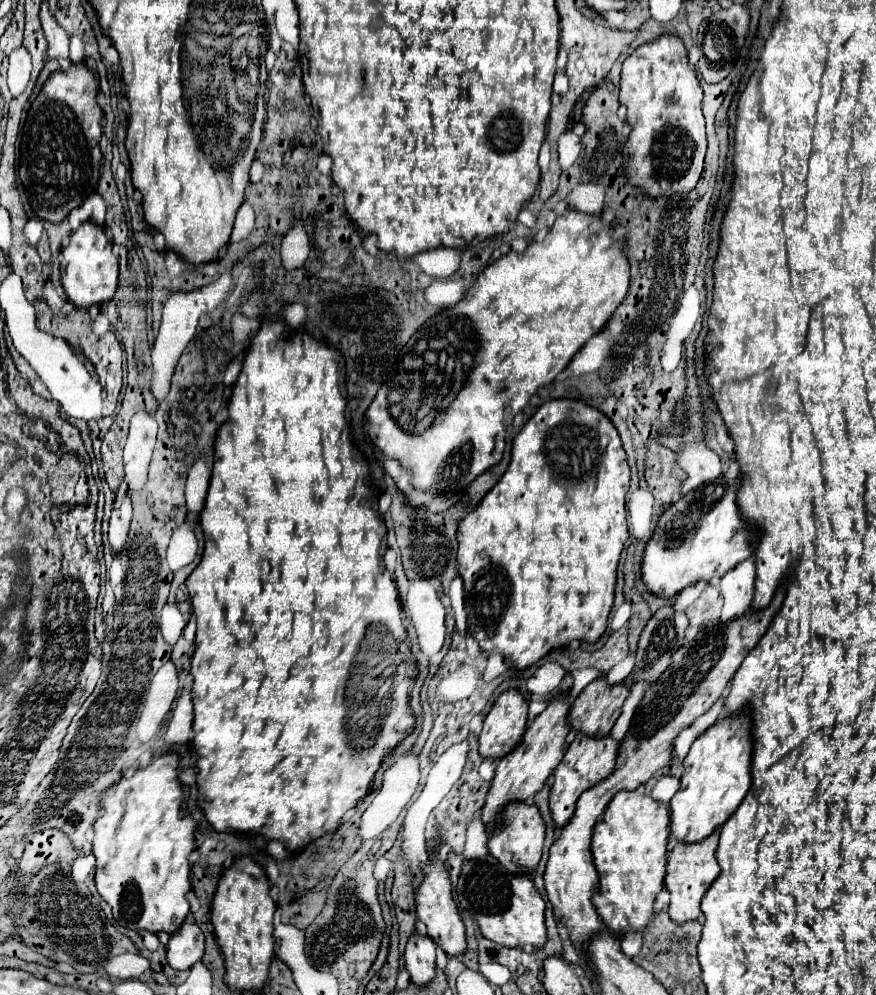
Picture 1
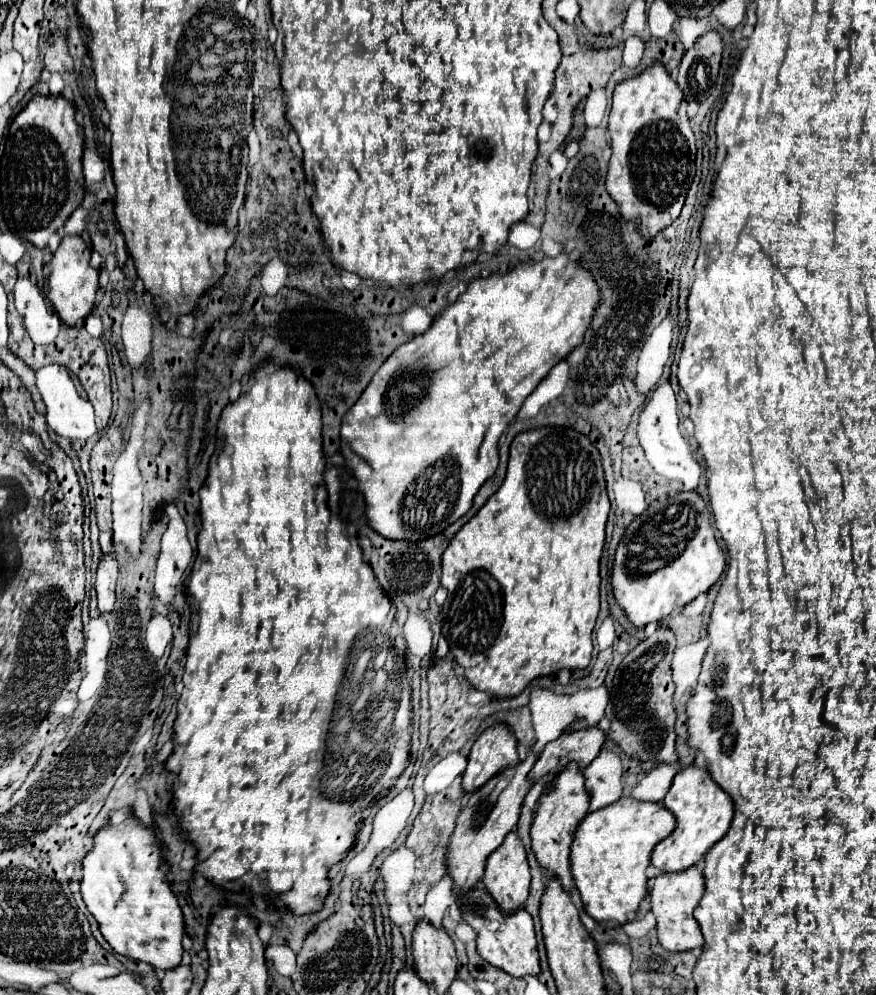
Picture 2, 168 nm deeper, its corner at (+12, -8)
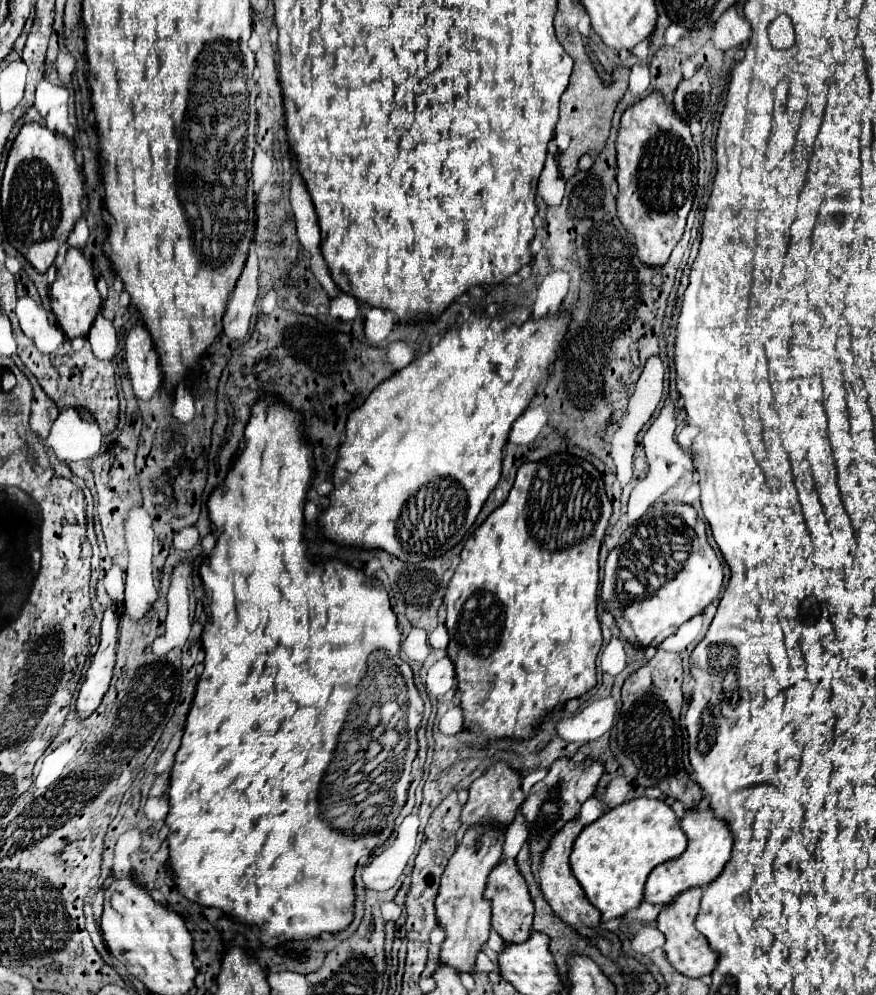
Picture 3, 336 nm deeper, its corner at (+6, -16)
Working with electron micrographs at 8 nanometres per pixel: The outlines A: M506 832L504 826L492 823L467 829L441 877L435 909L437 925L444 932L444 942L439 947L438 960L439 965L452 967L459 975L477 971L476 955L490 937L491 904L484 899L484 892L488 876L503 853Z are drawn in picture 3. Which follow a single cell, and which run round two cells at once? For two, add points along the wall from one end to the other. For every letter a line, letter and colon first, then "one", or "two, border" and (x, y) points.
A: one

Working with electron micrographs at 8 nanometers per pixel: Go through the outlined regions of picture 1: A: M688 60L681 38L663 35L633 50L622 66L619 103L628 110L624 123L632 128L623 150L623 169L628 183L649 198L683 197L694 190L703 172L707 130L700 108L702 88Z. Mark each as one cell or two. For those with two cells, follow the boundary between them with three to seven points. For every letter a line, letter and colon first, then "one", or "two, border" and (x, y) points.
A: one

